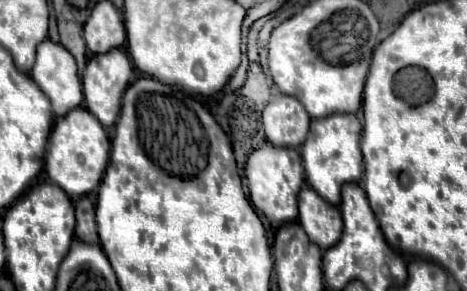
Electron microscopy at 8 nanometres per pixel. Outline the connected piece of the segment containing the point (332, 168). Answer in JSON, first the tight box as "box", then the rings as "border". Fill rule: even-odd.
{"box":[303,114,363,206],"border":[[[333,114],[323,120],[311,122],[309,138],[303,144],[303,168],[307,184],[333,206],[341,200],[341,186],[345,182],[357,182],[363,174],[363,154],[359,148],[361,122],[355,114]]]}

